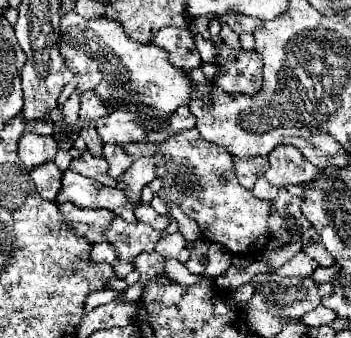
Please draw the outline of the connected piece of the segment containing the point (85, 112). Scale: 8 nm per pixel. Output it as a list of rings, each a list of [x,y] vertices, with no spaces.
[[[84,92],[80,96],[80,122],[96,122],[98,118],[106,116],[108,108],[104,106],[104,102],[96,96],[96,92]]]

